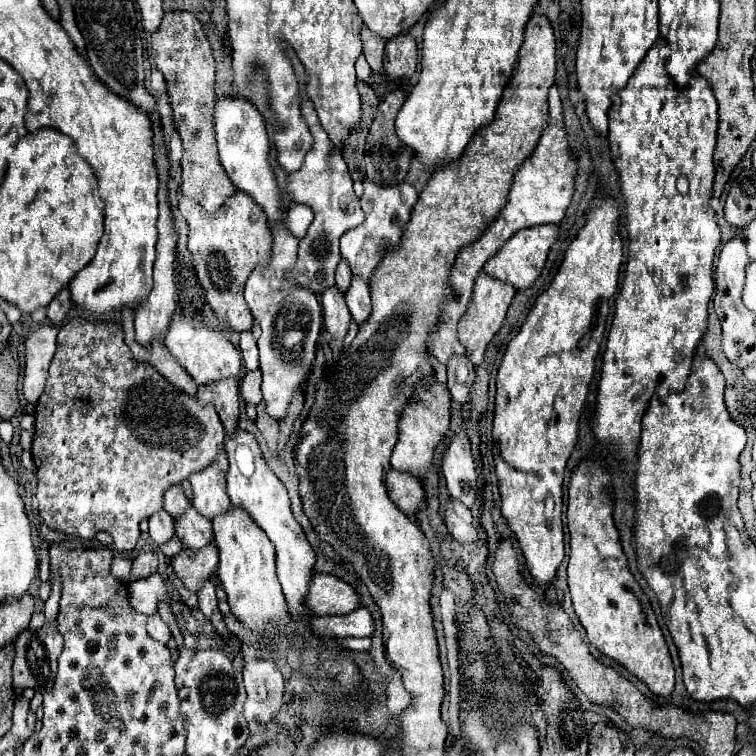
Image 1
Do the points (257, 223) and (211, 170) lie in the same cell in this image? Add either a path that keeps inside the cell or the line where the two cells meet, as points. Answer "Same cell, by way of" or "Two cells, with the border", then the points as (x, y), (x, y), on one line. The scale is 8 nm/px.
Two cells, with the border (212, 213), (218, 211), (218, 208), (221, 208), (225, 204), (225, 201), (227, 199), (230, 199), (230, 196), (234, 195), (234, 192), (237, 189)

